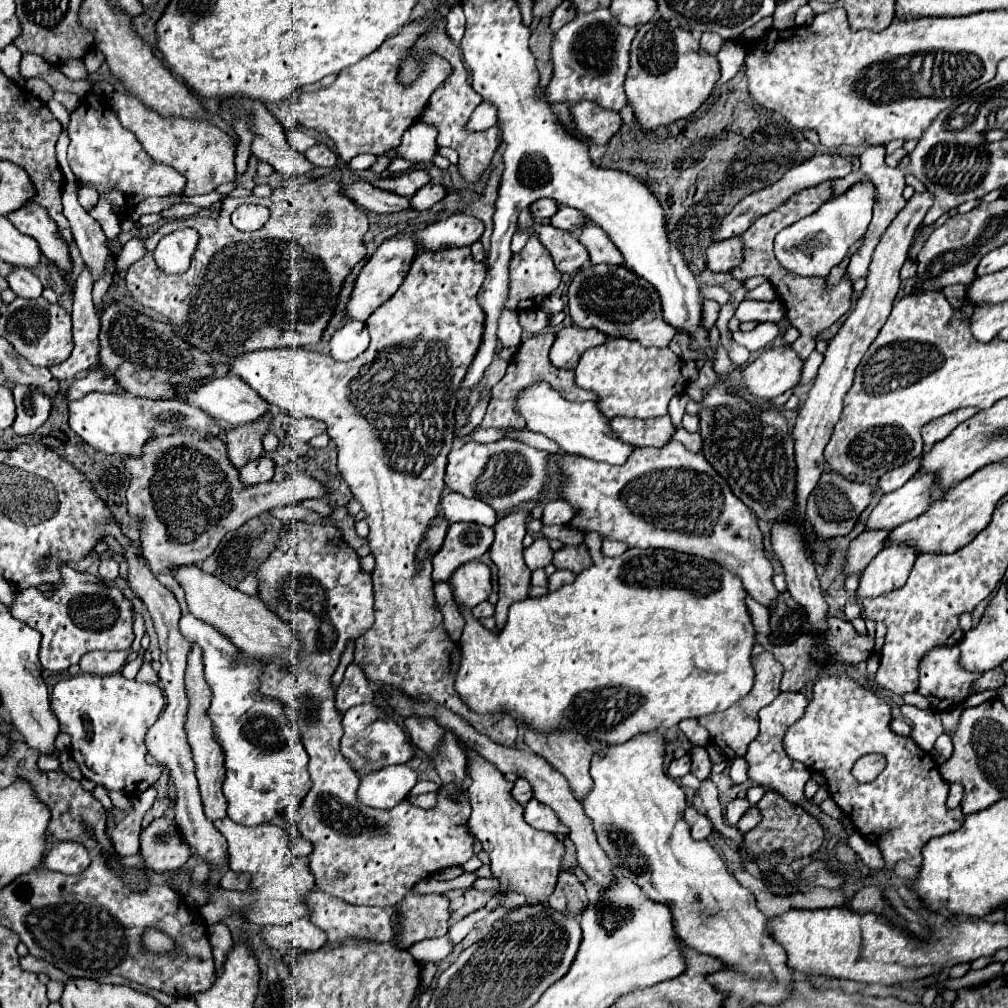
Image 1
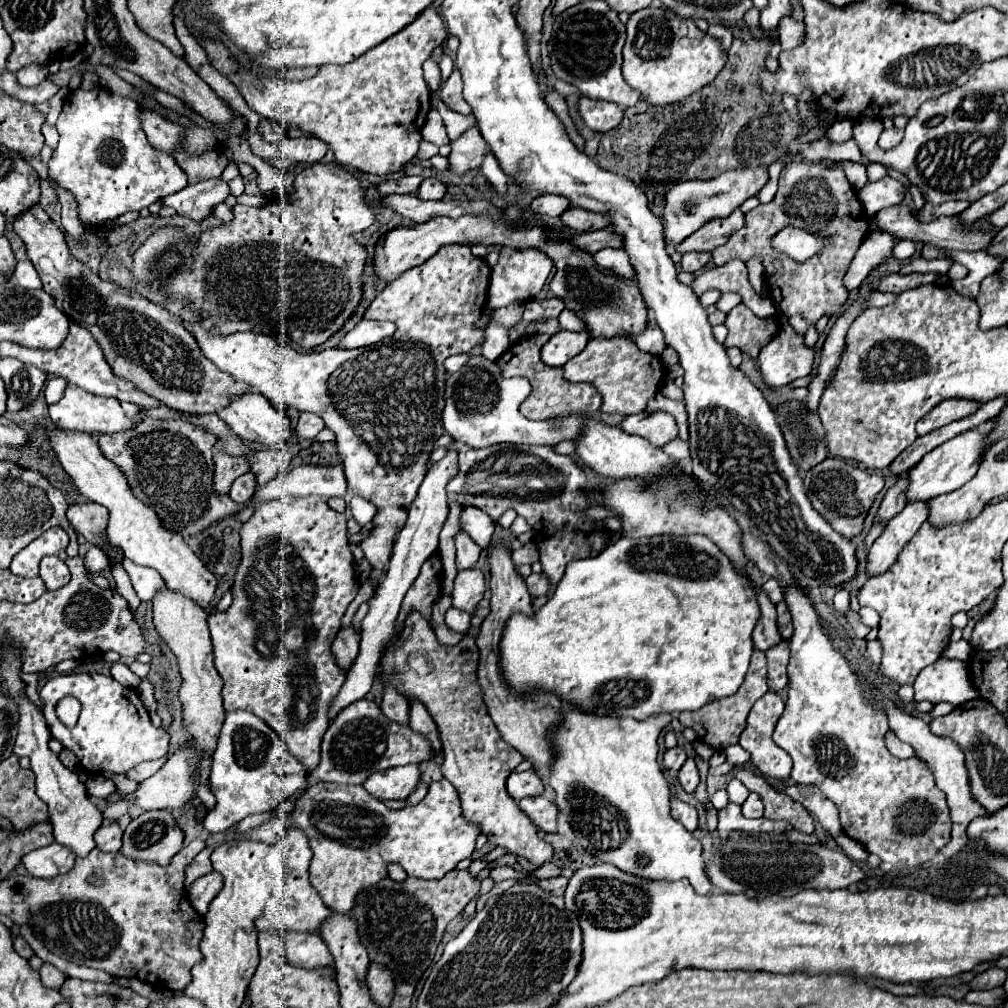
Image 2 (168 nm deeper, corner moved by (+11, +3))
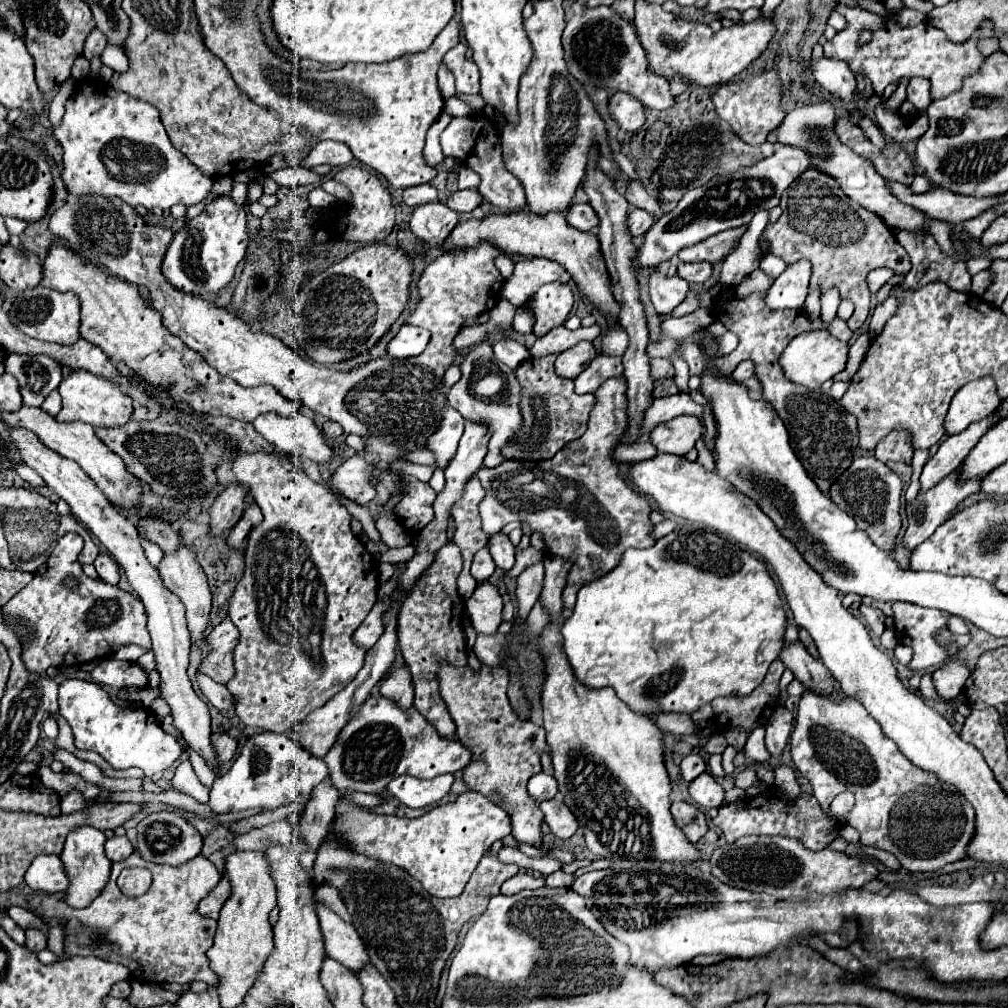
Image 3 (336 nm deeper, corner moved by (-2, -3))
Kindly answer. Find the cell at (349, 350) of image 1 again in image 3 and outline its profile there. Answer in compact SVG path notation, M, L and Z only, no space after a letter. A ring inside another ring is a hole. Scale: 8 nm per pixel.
M405 324L401 332L389 342L389 354L393 358L419 356L425 350L425 344L429 344L429 338L431 338L429 330Z

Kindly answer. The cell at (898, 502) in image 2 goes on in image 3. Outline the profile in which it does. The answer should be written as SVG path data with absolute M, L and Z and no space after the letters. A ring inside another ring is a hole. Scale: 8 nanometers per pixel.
M993 414L985 420L973 422L965 432L955 434L955 436L947 436L937 454L925 464L923 474L921 474L921 490L929 490L933 488L933 484L937 484L941 478L945 478L947 474L951 474L961 462L963 458L971 452L971 448L981 440L981 436L999 422L999 416Z

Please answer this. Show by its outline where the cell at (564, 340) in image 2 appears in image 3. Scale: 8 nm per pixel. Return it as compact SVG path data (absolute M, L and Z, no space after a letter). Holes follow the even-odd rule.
M579 342L575 344L573 348L561 352L557 356L557 362L555 362L555 372L557 376L561 378L577 378L583 368L587 368L587 364L595 358L595 348L591 342Z

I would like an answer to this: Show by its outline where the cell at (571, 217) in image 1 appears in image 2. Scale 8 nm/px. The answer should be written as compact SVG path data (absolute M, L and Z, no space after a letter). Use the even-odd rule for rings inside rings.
M574 208L566 210L560 216L560 222L574 232L592 232L592 230L600 230L608 226L608 222L600 218L600 214L588 214L586 210L574 210Z

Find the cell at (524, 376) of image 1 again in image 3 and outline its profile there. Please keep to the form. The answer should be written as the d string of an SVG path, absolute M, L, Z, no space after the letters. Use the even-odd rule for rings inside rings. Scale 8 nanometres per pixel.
M555 356L531 358L525 360L517 370L517 380L521 384L521 416L523 428L515 438L511 438L503 448L501 454L505 460L521 460L521 462L541 462L549 460L557 450L561 450L567 442L581 438L587 430L589 414L595 406L593 394L575 394L573 380L559 378L553 370ZM539 396L541 400L533 400ZM593 402L593 404L591 404Z

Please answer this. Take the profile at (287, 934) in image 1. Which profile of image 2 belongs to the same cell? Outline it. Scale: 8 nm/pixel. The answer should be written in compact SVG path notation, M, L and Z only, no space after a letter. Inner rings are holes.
M282 930L288 964L296 968L320 968L332 966L332 954L320 934L316 932L294 932Z

